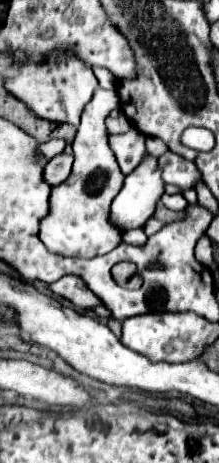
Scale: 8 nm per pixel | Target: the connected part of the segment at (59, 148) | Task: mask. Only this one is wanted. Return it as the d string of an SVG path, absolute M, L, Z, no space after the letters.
M52 139L49 140L49 142L45 142L45 144L39 144L39 146L37 146L37 152L39 152L41 156L45 156L45 158L49 160L49 158L53 158L53 156L61 154L65 146L66 146L65 140Z

